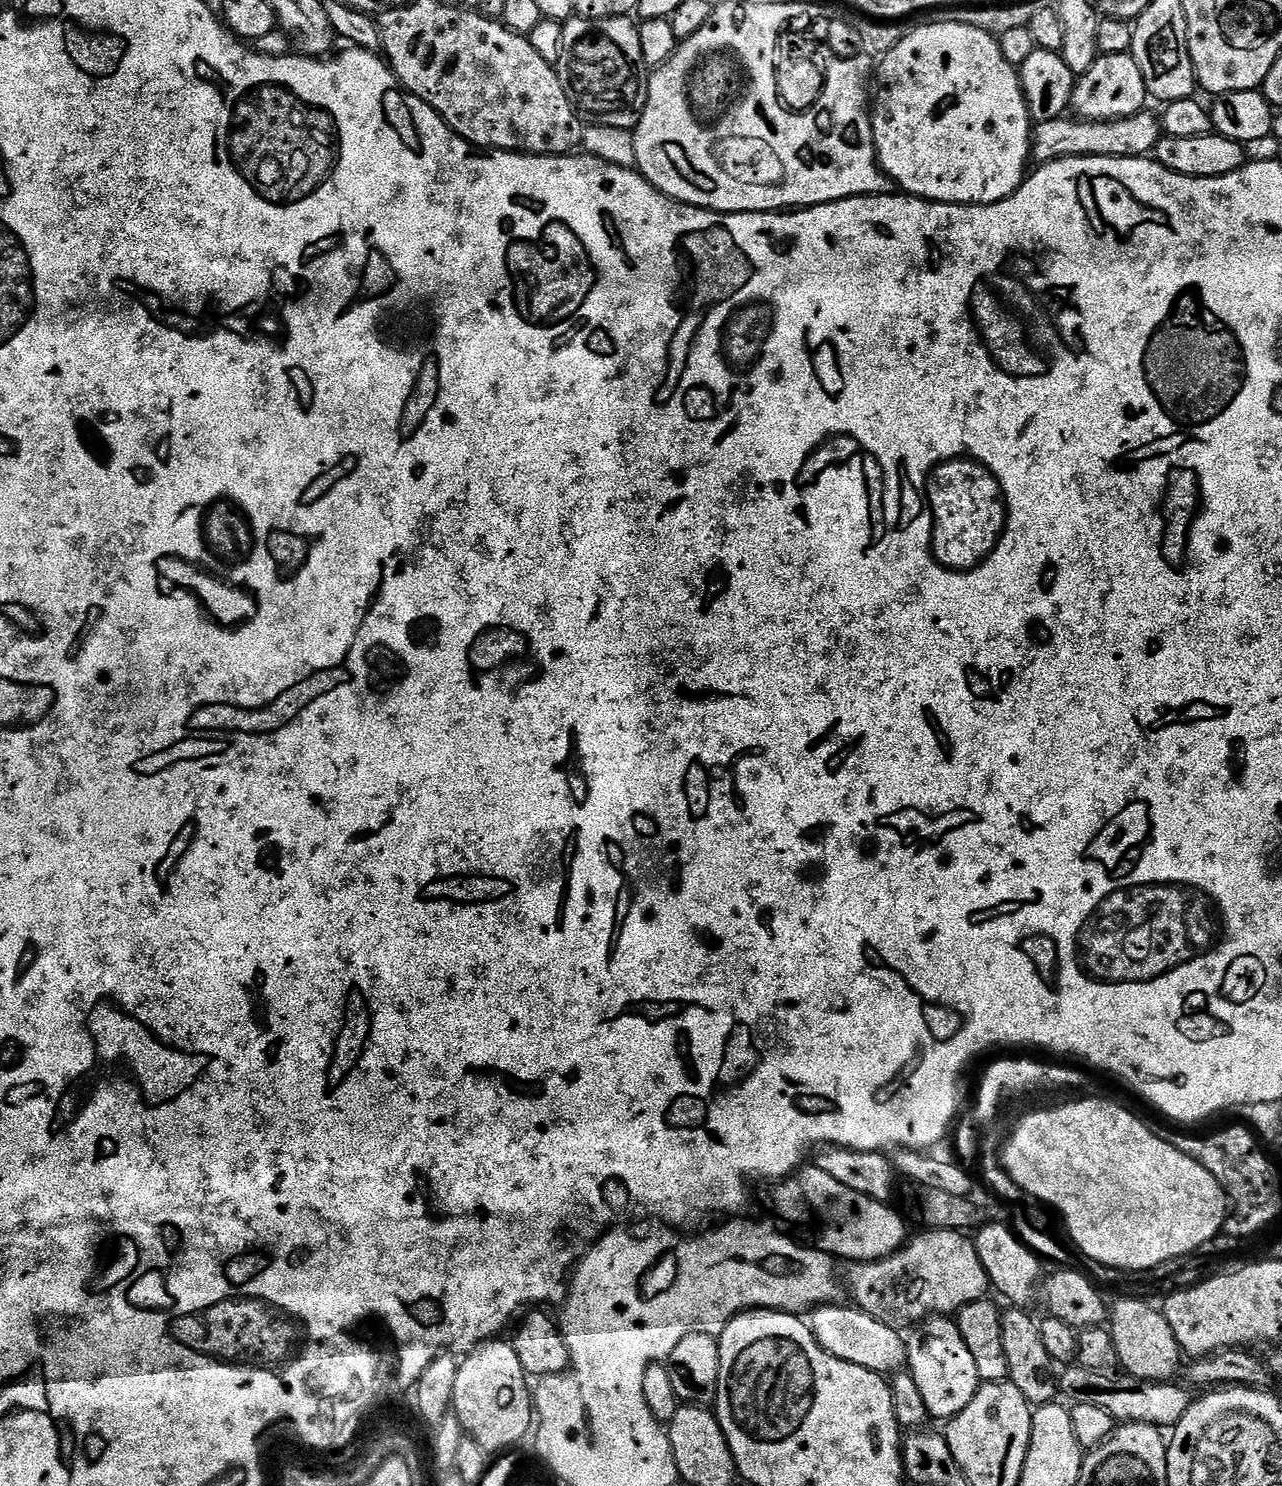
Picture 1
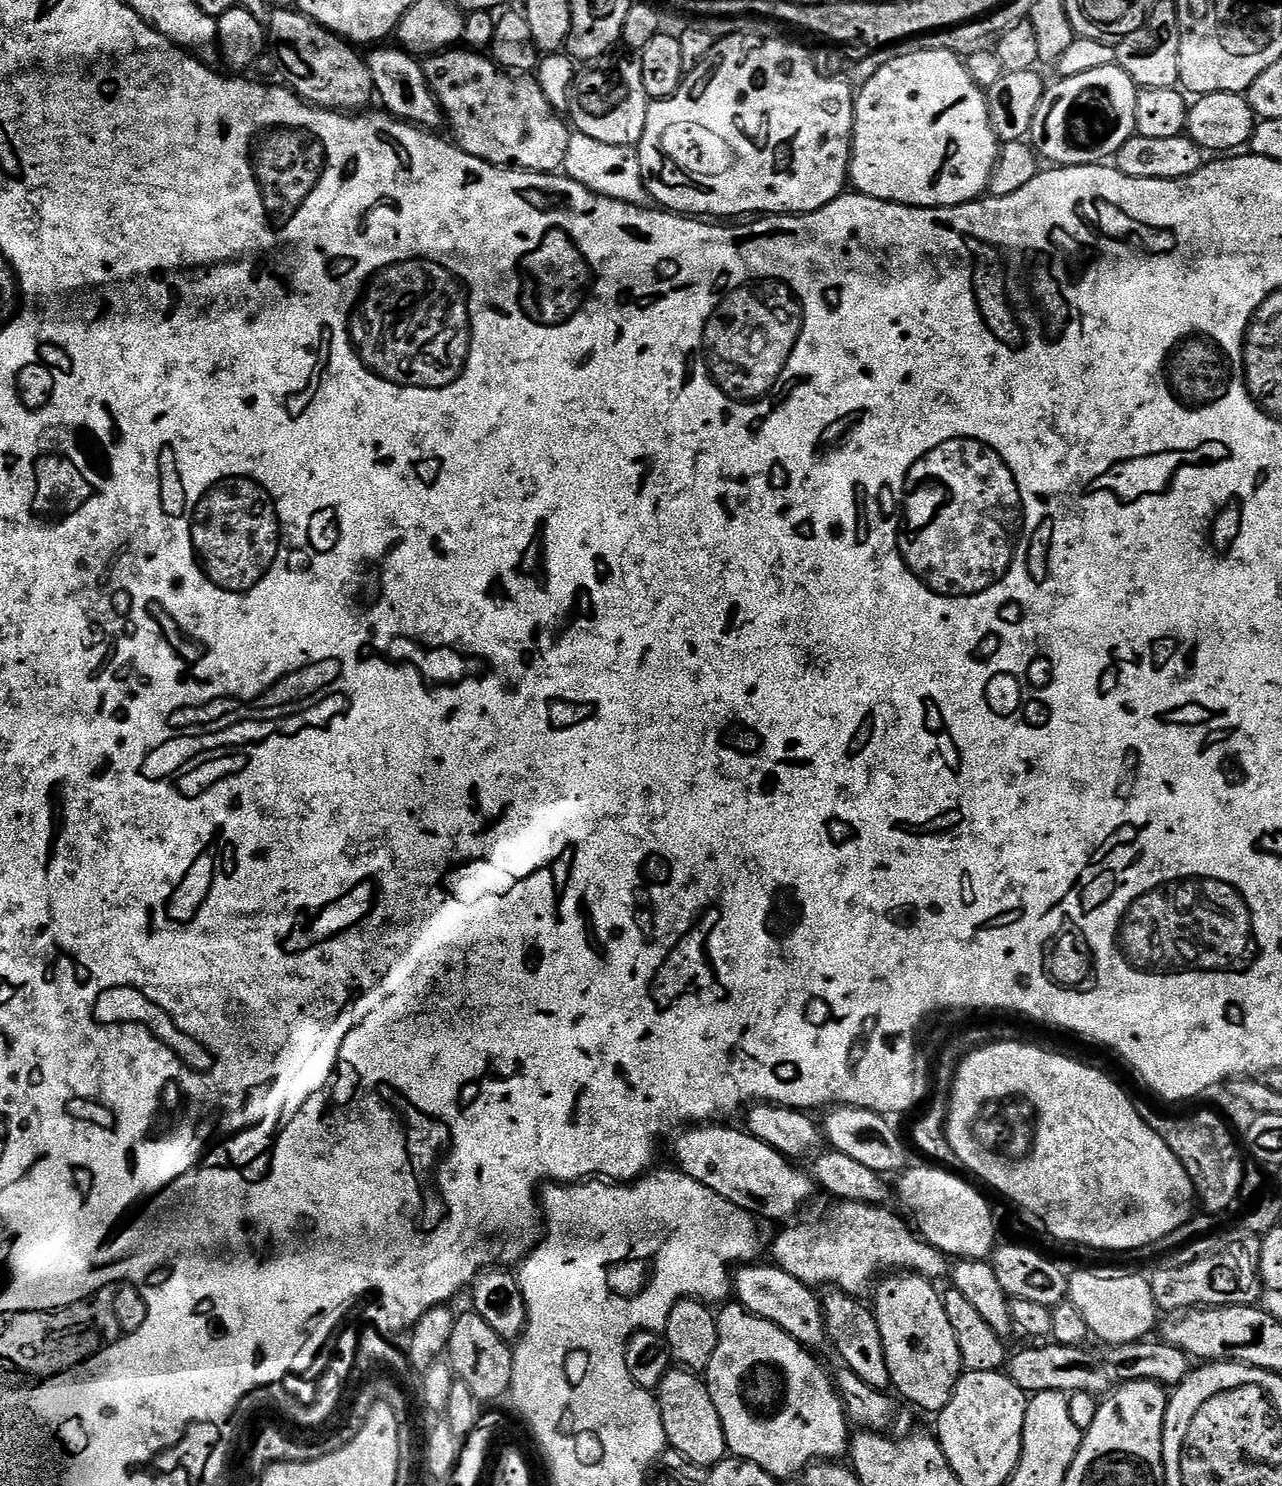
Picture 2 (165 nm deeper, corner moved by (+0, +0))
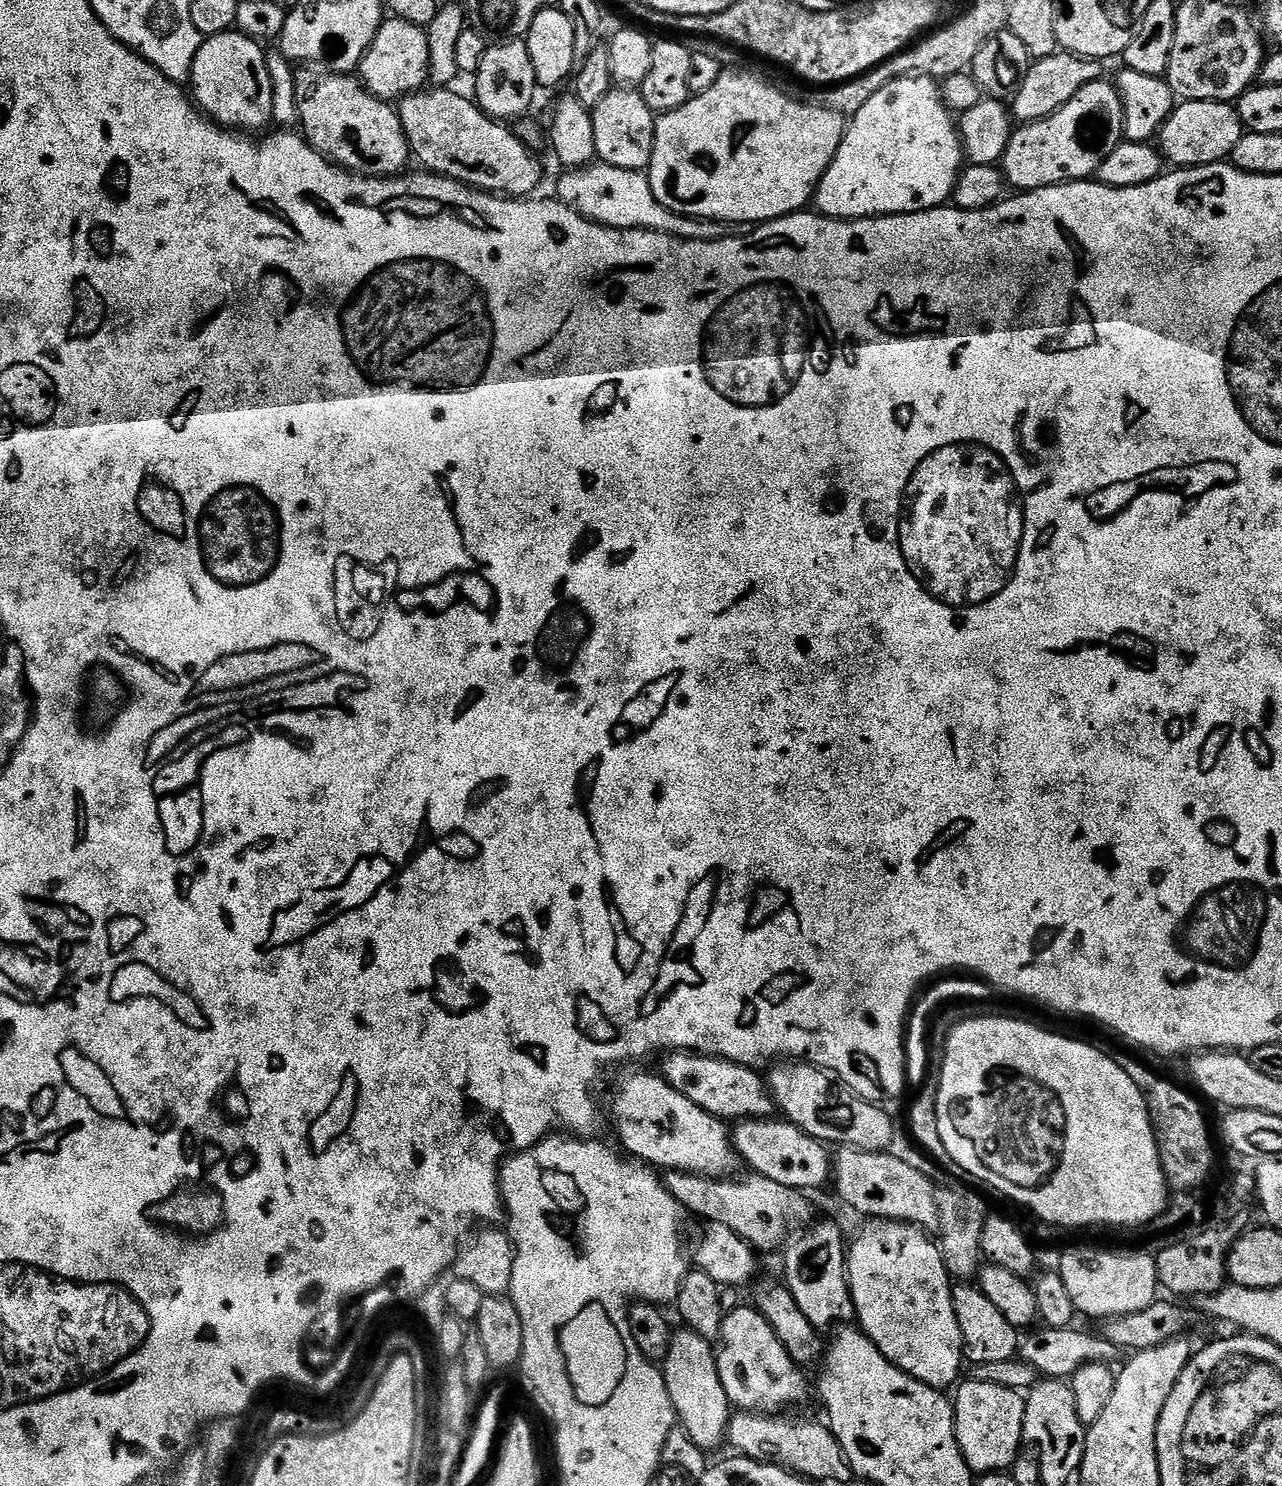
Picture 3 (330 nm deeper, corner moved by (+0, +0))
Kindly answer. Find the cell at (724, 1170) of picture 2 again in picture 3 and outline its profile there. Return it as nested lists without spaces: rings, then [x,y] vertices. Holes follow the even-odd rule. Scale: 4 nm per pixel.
[[[632,1072],[620,1080],[616,1093],[612,1096],[612,1116],[616,1119],[616,1132],[624,1143],[629,1157],[657,1169],[675,1170],[678,1172],[697,1172],[700,1175],[727,1177],[738,1165],[736,1149],[732,1147],[730,1128],[725,1121],[711,1116],[702,1106],[694,1106],[686,1094],[678,1094],[674,1086],[670,1086],[663,1075],[651,1076],[648,1072]]]

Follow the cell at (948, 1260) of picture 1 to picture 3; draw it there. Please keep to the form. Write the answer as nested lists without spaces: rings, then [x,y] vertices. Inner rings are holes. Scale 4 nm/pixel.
[[[672,1170],[663,1177],[663,1182],[681,1208],[691,1215],[693,1212],[701,1216],[701,1221],[722,1222],[730,1226],[730,1230],[734,1230],[734,1234],[741,1236],[757,1253],[783,1249],[790,1240],[788,1228],[799,1229],[813,1219],[812,1208],[804,1197],[807,1195],[799,1188],[778,1186],[778,1182],[770,1182],[770,1178],[765,1176],[747,1175],[741,1180],[732,1180],[736,1178],[717,1178],[697,1172]]]

